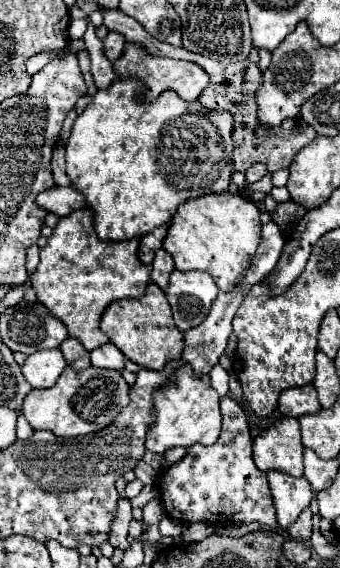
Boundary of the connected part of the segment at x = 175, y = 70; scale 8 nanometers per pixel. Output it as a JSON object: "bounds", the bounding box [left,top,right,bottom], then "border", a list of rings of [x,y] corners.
{"bounds":[113,44,209,102],"border":[[[125,44],[123,56],[113,62],[113,72],[117,74],[117,78],[135,78],[135,80],[141,80],[143,86],[145,86],[145,90],[143,90],[143,94],[141,94],[139,100],[143,100],[143,102],[153,102],[165,90],[175,90],[183,100],[191,102],[191,100],[199,98],[201,90],[209,82],[209,76],[197,64],[185,62],[185,60],[151,56],[141,46],[135,46],[135,44]]]}

